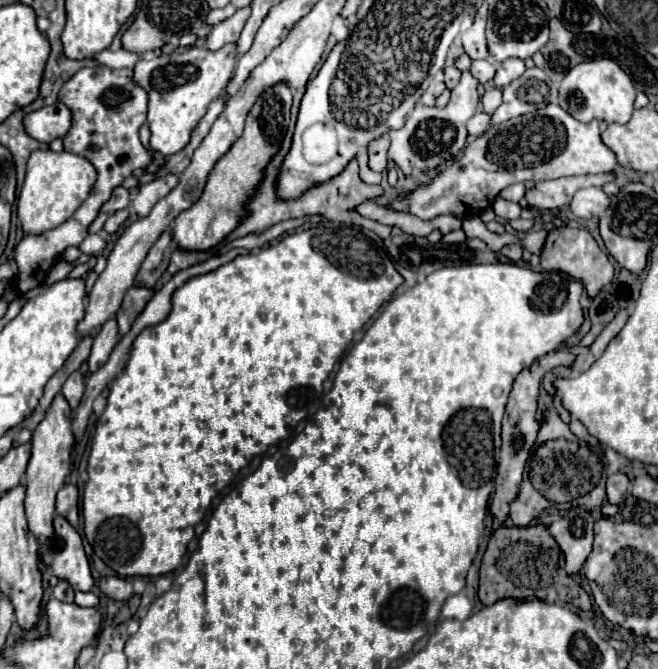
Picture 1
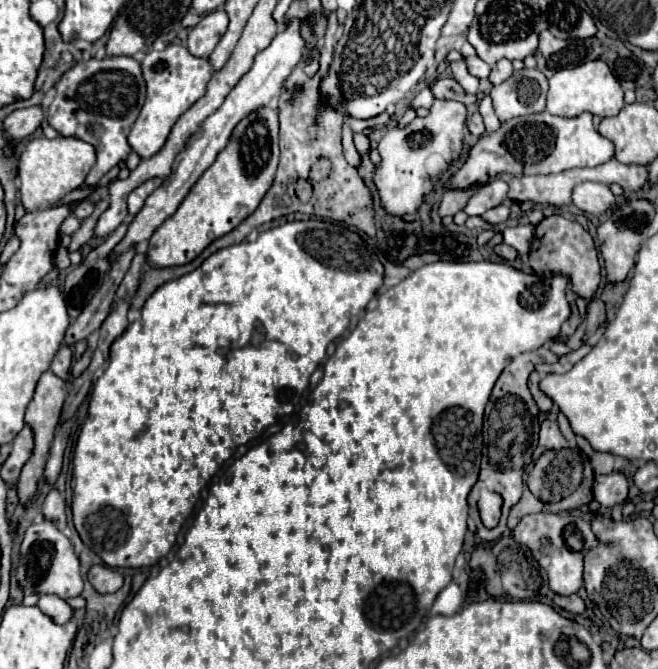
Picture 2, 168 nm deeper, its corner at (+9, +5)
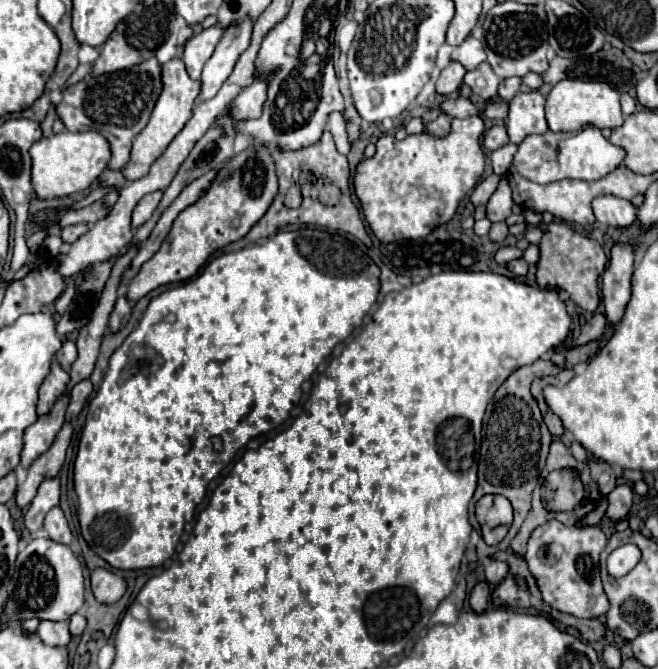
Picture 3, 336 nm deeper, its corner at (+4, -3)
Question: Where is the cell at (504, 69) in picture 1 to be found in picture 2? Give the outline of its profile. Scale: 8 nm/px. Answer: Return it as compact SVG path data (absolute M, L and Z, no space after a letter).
M500 60L490 74L490 82L492 84L502 84L504 80L508 80L512 76L512 62L510 60Z

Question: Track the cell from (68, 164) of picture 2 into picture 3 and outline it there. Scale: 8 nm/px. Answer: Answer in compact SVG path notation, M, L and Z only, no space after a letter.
M61 132L53 134L49 138L41 138L35 142L29 150L33 168L31 168L31 184L39 200L57 200L57 198L69 198L73 194L79 194L87 190L93 180L107 168L107 162L111 158L109 144L99 132Z

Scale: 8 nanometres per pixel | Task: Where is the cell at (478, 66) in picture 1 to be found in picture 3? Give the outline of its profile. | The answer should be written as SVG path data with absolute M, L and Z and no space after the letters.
M483 62L475 70L467 72L463 82L473 90L473 94L481 96L483 100L491 100L497 96L497 86L501 78L493 72L493 68L487 62Z

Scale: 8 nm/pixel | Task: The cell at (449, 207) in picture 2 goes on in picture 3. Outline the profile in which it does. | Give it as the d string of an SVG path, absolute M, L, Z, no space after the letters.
M491 174L491 176L487 176L481 184L477 184L475 190L473 190L473 194L471 194L471 204L473 204L475 208L477 208L477 206L483 206L483 204L491 198L491 194L495 192L497 182L499 182L499 176L497 176L497 174Z

